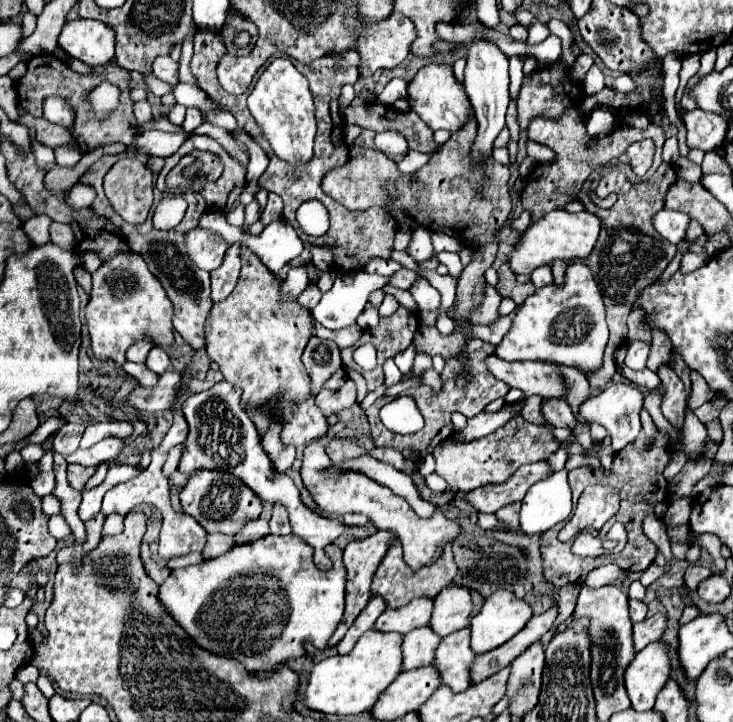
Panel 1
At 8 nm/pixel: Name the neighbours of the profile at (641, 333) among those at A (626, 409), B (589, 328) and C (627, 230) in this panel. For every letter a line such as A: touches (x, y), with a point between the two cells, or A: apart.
A: apart
B: apart
C: touches (626, 324)

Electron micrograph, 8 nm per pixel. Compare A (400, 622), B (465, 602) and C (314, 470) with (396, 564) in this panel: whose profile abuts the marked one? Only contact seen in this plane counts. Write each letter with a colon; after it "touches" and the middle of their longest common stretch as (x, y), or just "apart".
A: touches (424, 596)
B: touches (442, 589)
C: touches (430, 563)

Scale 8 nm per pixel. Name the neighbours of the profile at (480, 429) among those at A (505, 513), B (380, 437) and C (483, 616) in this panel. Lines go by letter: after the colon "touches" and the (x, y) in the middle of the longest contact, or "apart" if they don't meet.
A: apart
B: touches (476, 413)
C: apart

